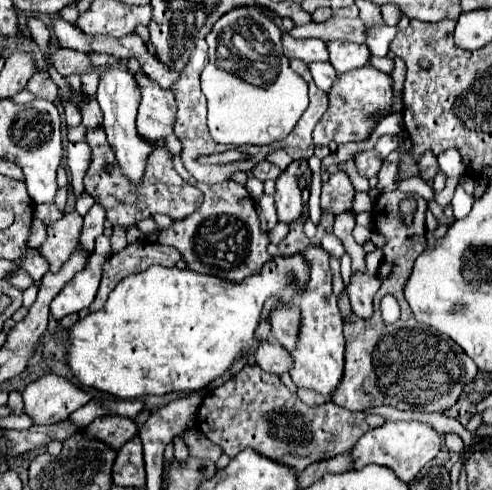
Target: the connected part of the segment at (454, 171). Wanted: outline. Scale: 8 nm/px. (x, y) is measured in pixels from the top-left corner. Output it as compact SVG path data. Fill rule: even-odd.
M447 149L443 151L439 157L439 167L447 177L461 177L465 173L465 165L463 165L463 157L459 153L459 149Z

